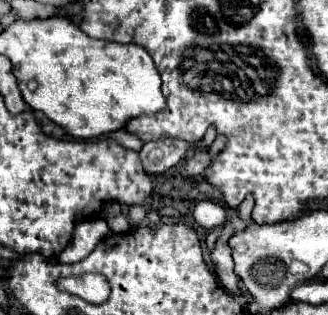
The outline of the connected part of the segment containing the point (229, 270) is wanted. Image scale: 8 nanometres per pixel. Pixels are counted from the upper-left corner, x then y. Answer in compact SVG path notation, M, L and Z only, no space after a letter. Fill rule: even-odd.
M224 224L222 234L218 236L214 250L210 250L210 260L214 264L214 272L218 276L218 280L222 282L222 286L230 292L230 294L240 294L238 290L238 276L234 274L234 262L232 262L232 254L230 254L230 246L228 246L228 238L236 232L236 228L232 224Z

